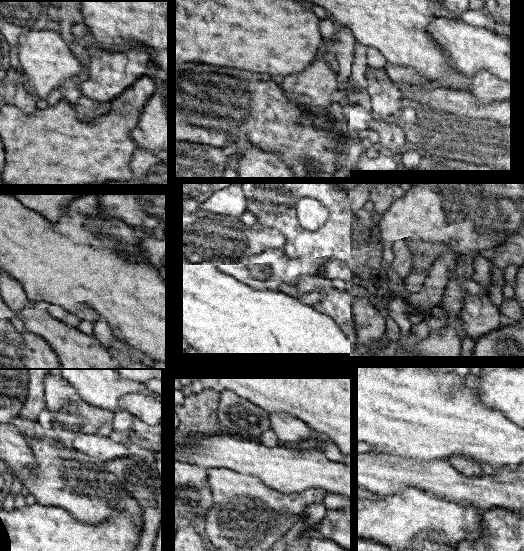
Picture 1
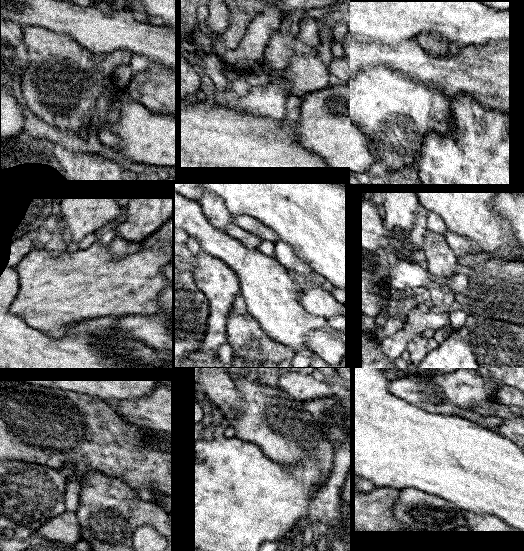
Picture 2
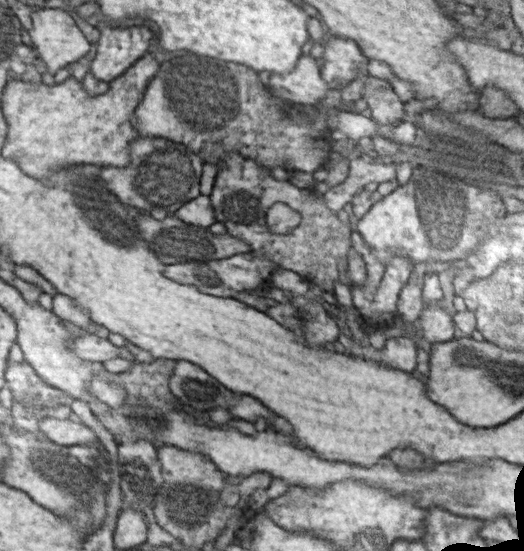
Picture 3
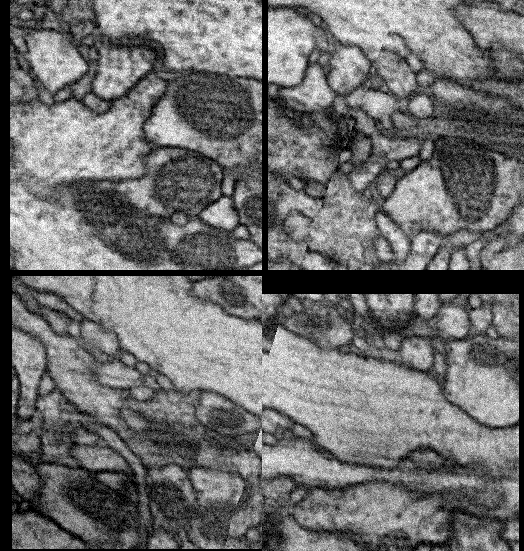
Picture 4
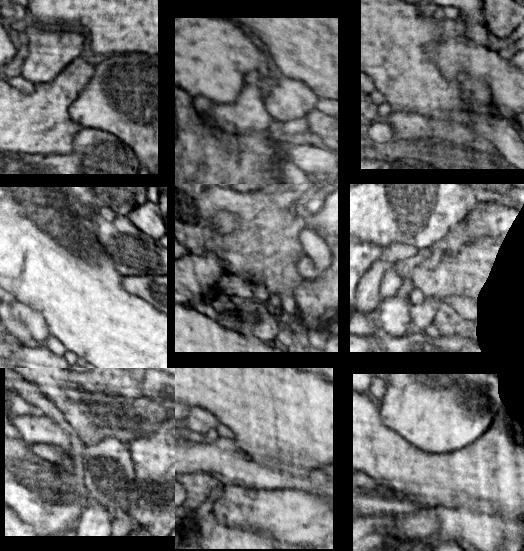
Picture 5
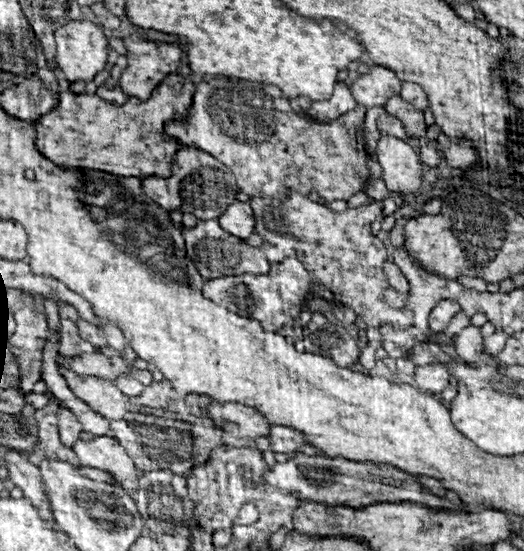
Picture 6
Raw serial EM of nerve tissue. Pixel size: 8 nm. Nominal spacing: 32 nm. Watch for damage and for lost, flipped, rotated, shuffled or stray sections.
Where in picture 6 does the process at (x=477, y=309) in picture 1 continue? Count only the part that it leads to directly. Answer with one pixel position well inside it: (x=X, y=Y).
(x=469, y=346)

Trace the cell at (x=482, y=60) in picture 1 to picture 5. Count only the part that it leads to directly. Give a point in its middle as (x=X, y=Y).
(x=514, y=90)

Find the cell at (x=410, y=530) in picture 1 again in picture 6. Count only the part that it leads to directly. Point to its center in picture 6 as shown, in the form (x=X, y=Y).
(x=405, y=537)

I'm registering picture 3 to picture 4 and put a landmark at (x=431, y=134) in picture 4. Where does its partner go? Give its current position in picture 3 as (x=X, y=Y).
(x=410, y=162)

